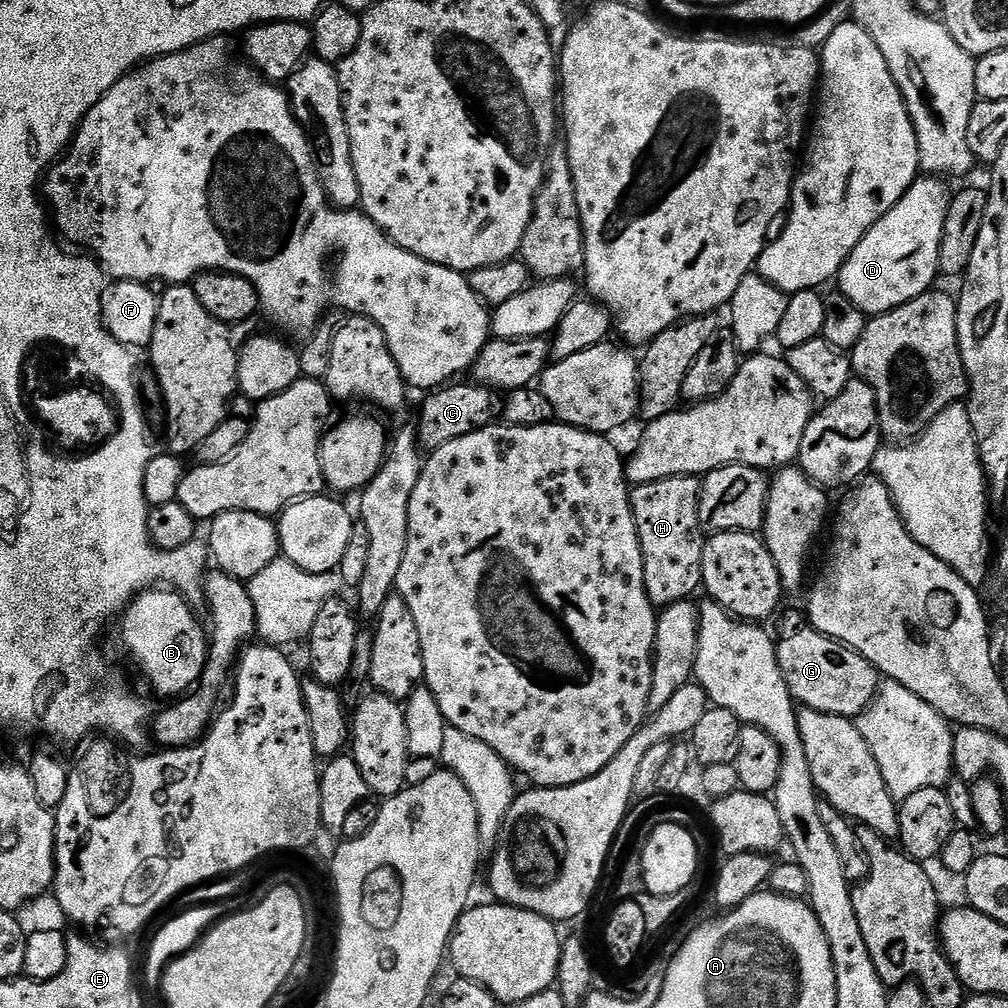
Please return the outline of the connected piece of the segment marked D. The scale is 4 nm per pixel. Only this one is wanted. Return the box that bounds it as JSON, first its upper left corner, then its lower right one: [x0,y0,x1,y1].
[839,178,950,317]

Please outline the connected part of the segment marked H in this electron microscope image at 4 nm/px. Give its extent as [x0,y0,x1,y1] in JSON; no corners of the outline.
[631,476,706,610]

